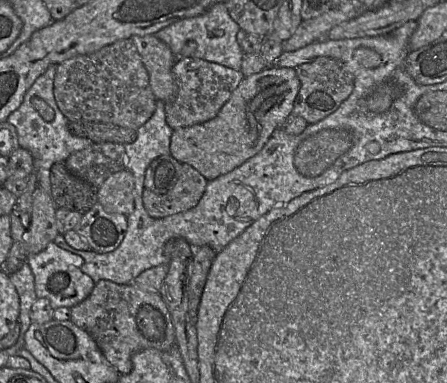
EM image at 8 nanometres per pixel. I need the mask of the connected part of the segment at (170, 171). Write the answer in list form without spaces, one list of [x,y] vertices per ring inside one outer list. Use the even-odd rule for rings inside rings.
[[[171,154],[154,159],[145,171],[144,187],[156,194],[165,194],[175,185],[181,163]]]

